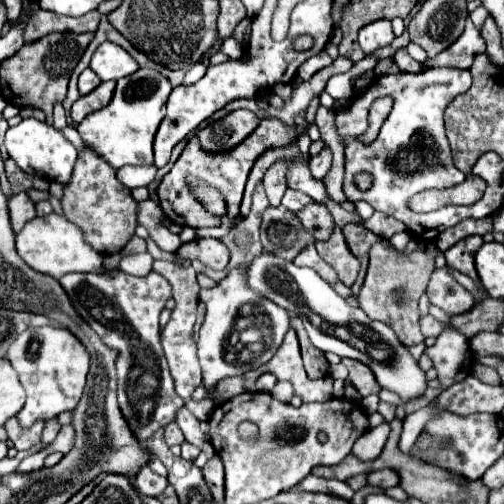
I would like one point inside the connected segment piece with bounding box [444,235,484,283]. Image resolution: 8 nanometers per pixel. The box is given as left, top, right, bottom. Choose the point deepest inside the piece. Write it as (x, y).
(460, 256)

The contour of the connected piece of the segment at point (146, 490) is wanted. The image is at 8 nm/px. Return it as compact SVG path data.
M142 467L134 479L136 487L144 493L144 495L150 495L150 497L158 497L166 485L168 485L168 479L166 477L160 477L156 475L154 471L150 471L148 467Z

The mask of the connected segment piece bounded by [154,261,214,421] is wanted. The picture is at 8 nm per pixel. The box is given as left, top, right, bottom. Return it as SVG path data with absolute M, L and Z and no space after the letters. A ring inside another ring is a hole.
M154 261L154 271L160 273L162 277L166 277L172 285L172 297L176 301L176 307L172 309L170 321L166 323L166 327L162 329L162 347L164 347L164 355L168 359L170 365L170 375L174 379L176 385L176 393L184 399L184 405L190 409L190 413L200 419L200 421L208 421L214 405L210 401L194 401L192 393L194 389L200 385L202 381L202 371L198 365L198 355L196 355L196 341L194 341L194 321L196 321L196 305L198 305L198 283L196 283L196 273L194 267L178 267L170 261Z

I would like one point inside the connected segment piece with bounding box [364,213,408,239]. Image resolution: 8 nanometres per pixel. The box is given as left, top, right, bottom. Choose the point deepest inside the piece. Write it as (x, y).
(381, 224)

